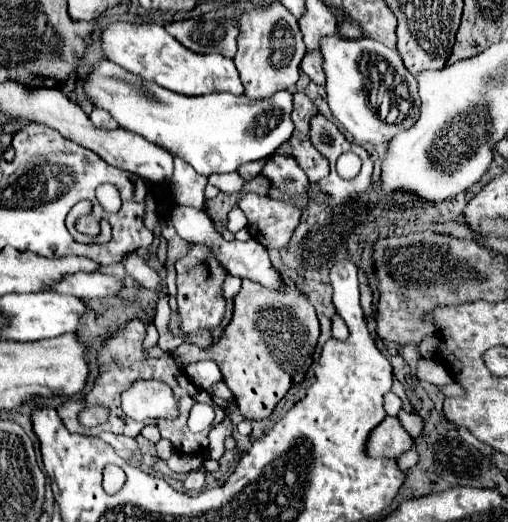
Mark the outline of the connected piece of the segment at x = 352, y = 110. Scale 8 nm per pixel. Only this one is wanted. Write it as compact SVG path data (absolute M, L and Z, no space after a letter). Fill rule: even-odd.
M327 35L319 41L319 51L323 55L323 71L325 71L325 77L327 77L327 97L329 97L329 107L333 111L333 117L355 137L355 141L359 145L363 143L389 143L391 137L403 129L409 129L413 123L395 123L395 125L389 125L389 123L383 123L381 119L377 119L377 115L373 115L373 109L369 105L369 97L365 95L365 77L359 69L359 61L363 59L365 53L377 53L381 57L385 57L385 61L389 63L389 67L393 67L409 85L409 95L415 103L415 119L419 115L419 93L417 93L417 79L405 69L399 53L395 49L389 49L385 47L383 43L379 41L373 41L373 39L347 39L343 35Z

